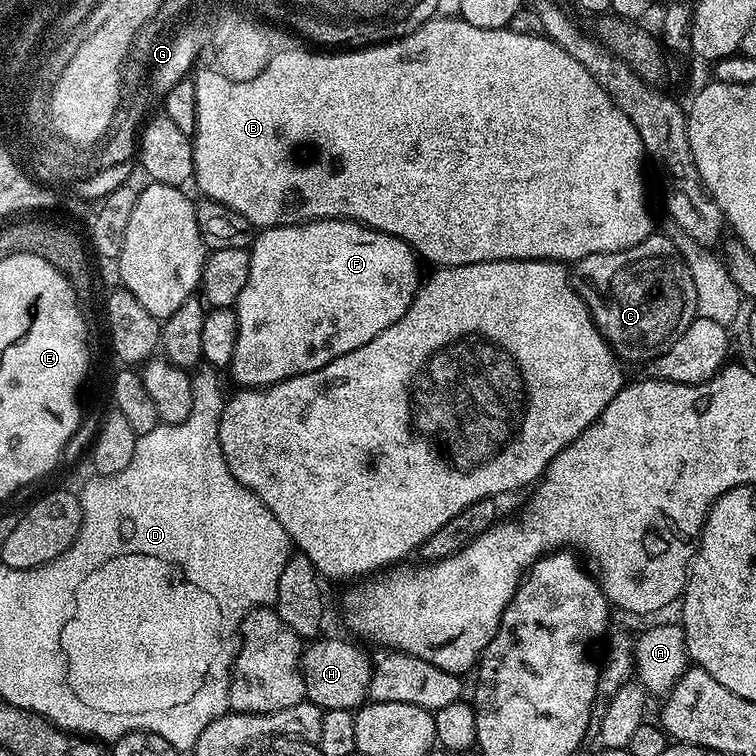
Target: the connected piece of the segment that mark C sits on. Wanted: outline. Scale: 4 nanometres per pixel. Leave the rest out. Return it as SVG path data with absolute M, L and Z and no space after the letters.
M664 234L647 236L638 246L621 252L590 254L575 261L570 275L597 330L621 361L644 366L657 360L697 319L690 270Z

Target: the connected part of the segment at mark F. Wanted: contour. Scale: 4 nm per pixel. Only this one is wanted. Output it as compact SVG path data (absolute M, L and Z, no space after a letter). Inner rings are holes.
M309 220L306 224L287 224L276 228L263 229L257 235L250 249L250 278L246 278L246 286L242 286L242 294L234 305L234 311L238 318L238 342L234 346L234 358L230 365L230 373L237 380L240 388L266 388L269 384L277 384L287 376L301 376L307 372L318 370L326 366L334 358L342 354L350 354L350 350L358 350L358 346L366 346L386 326L398 322L402 314L414 302L416 291L420 289L422 275L420 276L421 261L413 252L410 245L402 242L402 238L394 238L385 232L379 232L373 228L367 228L356 220Z

